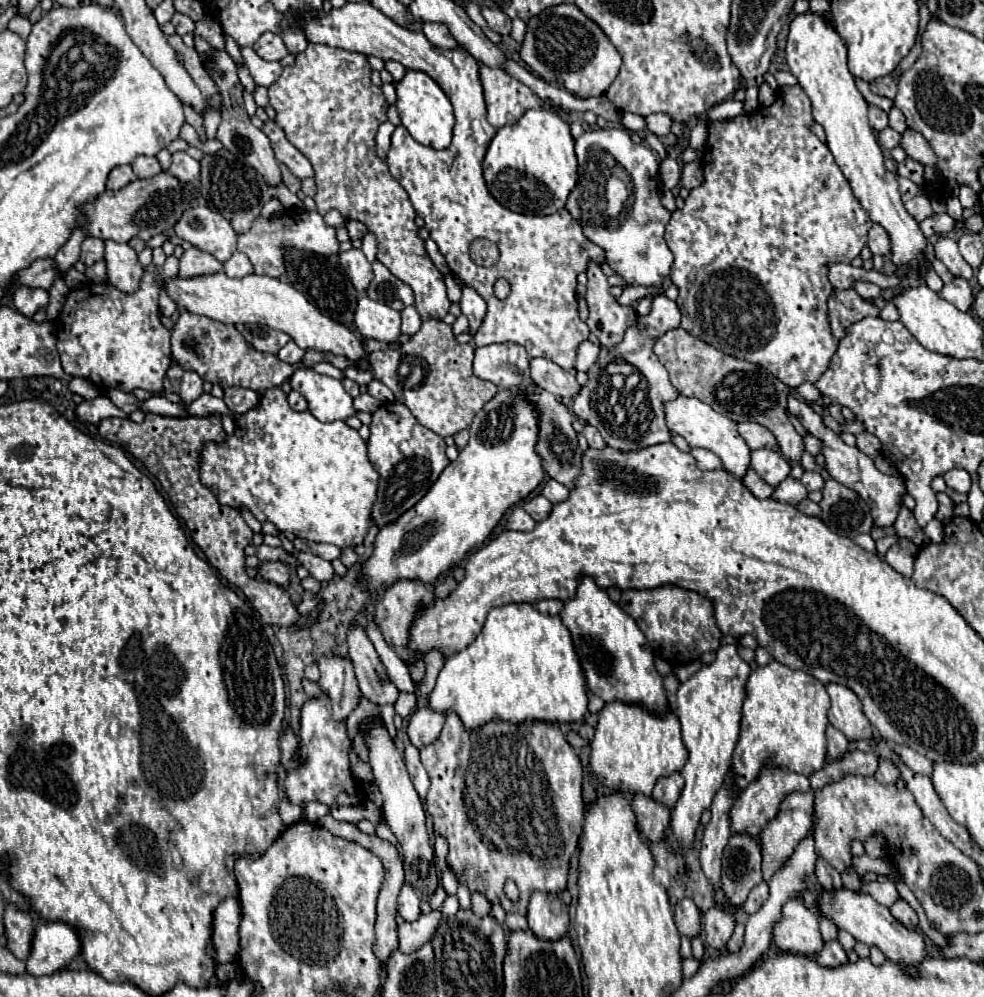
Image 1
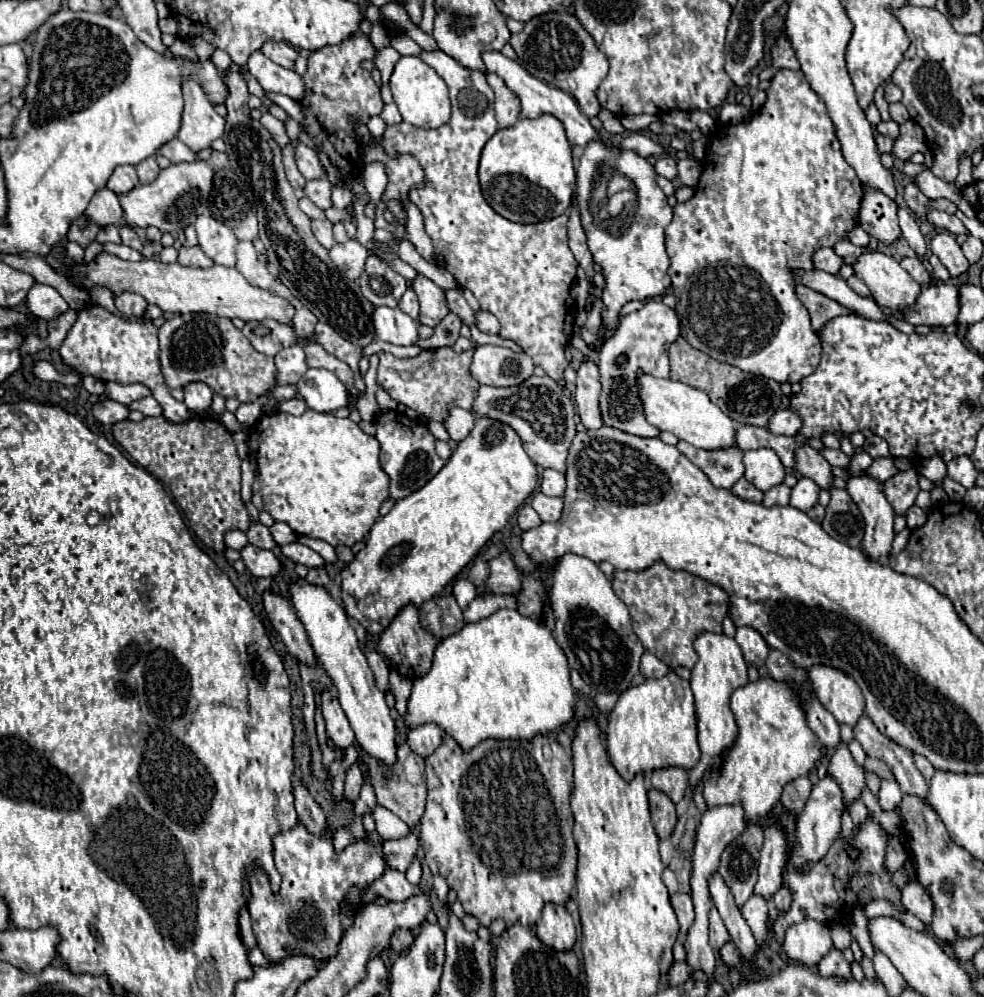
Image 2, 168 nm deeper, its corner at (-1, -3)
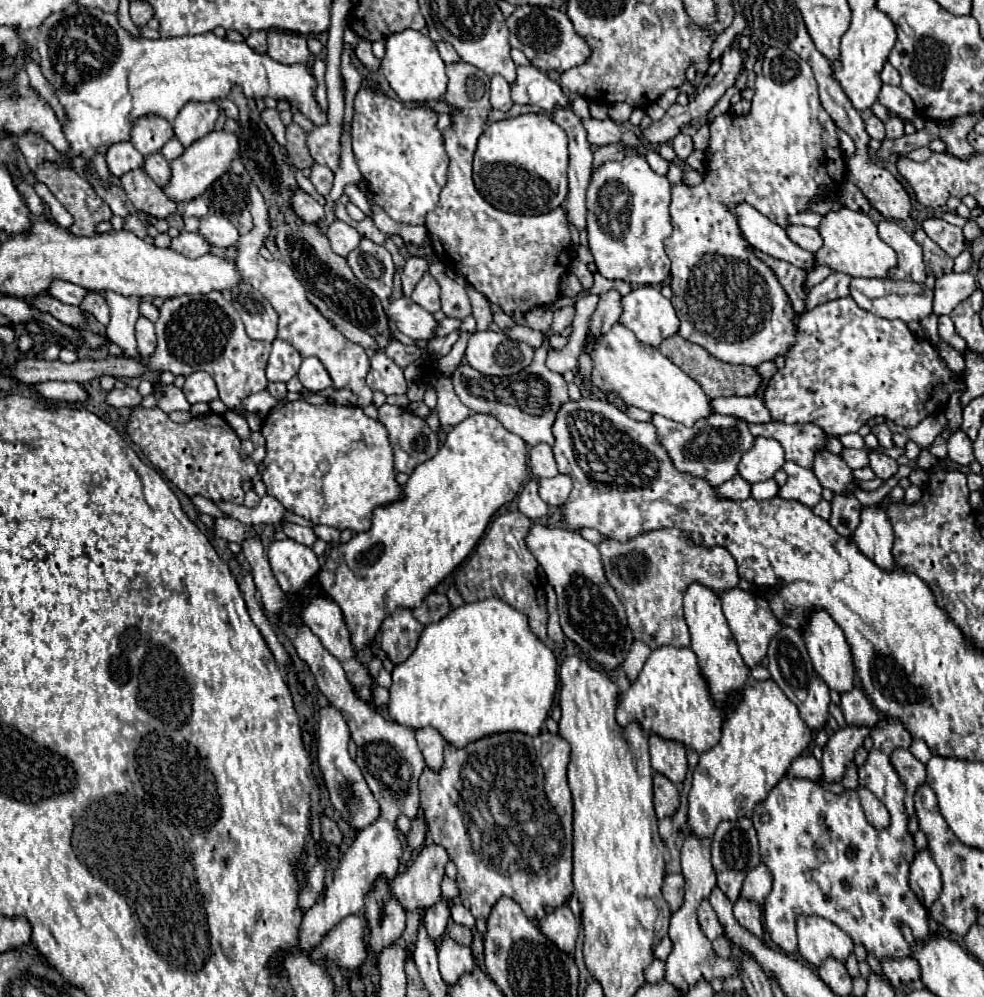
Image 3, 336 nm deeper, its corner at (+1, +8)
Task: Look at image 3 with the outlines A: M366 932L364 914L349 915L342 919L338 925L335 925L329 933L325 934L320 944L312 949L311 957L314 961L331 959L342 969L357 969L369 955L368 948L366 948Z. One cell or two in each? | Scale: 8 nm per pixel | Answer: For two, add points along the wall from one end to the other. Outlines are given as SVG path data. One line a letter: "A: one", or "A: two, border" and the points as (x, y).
A: one

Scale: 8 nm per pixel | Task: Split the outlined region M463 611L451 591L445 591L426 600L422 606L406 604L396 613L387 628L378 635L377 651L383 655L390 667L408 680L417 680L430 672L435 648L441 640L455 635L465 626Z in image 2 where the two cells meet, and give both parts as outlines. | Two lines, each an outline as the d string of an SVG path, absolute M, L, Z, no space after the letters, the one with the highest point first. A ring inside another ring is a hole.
M445 591L426 600L420 606L422 626L444 640L465 626L463 611L451 591Z
M415 604L404 605L378 637L377 651L386 658L392 669L412 681L430 672L435 648L441 643L438 636L431 634L422 626L420 607Z

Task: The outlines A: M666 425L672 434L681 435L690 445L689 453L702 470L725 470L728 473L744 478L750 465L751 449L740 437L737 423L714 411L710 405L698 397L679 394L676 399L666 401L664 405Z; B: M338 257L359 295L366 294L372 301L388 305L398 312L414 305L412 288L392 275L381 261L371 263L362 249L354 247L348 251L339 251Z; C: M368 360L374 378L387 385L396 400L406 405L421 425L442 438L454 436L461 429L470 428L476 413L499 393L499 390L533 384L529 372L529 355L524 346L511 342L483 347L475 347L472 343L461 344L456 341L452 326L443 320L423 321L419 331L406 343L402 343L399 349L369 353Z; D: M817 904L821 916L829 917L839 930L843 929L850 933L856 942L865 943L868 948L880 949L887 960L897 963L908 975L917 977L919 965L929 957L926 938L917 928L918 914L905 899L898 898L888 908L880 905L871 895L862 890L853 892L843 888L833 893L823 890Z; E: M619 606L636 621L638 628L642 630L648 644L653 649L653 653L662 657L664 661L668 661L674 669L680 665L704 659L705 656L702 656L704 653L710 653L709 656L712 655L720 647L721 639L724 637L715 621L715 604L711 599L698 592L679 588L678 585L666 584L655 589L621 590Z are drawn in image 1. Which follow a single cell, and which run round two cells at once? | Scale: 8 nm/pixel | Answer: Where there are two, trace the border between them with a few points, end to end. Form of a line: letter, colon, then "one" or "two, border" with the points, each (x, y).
A: two, border (691, 448), (701, 447), (711, 450), (721, 460), (724, 469)
B: two, border (371, 263), (373, 276), (365, 288), (365, 293)
C: two, border (475, 347), (472, 358), (472, 371), (477, 376), (489, 380), (498, 390)
D: two, border (890, 908), (891, 913), (903, 924), (917, 929)
E: one

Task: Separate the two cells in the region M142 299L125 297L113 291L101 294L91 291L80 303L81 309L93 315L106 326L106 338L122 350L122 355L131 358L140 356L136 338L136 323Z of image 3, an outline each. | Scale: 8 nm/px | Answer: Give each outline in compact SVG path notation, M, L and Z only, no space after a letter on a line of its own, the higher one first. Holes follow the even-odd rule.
M91 291L84 297L84 301L80 303L80 306L88 313L88 316L93 315L99 323L105 326L109 324L110 310L104 294Z
M113 291L104 294L110 310L106 338L122 350L122 355L131 358L140 356L136 338L136 323L139 319L139 305L142 299L125 297Z

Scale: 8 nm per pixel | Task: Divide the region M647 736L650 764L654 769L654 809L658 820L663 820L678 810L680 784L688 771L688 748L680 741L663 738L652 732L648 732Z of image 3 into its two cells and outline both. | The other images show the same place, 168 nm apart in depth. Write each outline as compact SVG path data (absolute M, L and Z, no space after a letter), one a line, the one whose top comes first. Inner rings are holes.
M648 732L647 736L652 769L654 769L654 772L662 773L675 786L680 787L688 771L688 748L680 741L663 738L652 732Z
M654 772L652 776L654 809L658 820L671 817L679 807L679 789L662 773Z

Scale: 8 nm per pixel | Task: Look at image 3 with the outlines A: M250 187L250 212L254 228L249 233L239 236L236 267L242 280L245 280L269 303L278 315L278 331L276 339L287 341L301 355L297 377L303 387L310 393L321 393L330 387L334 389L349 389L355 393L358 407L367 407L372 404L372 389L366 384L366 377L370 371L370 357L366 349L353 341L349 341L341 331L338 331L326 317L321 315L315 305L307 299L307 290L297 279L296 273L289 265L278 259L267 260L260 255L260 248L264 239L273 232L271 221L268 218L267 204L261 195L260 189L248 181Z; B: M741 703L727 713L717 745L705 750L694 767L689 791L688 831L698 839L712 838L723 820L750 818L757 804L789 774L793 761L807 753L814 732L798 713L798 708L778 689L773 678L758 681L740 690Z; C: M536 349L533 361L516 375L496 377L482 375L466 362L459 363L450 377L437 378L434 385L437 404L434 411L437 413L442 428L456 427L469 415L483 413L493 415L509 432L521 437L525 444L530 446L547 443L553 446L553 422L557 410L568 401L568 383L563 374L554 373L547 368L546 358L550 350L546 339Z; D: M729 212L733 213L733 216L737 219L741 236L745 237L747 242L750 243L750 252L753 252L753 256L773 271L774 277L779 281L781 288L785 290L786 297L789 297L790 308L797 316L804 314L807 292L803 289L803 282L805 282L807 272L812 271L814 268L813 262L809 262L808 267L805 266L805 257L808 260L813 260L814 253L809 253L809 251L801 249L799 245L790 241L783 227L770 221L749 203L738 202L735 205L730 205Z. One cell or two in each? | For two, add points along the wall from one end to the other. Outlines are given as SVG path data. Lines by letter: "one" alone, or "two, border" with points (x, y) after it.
A: two, border (302, 358), (314, 356), (324, 366), (334, 386)
B: one
C: two, border (450, 377), (449, 380), (454, 393), (472, 411)
D: two, border (750, 246), (755, 246), (775, 258), (786, 260), (806, 272)

